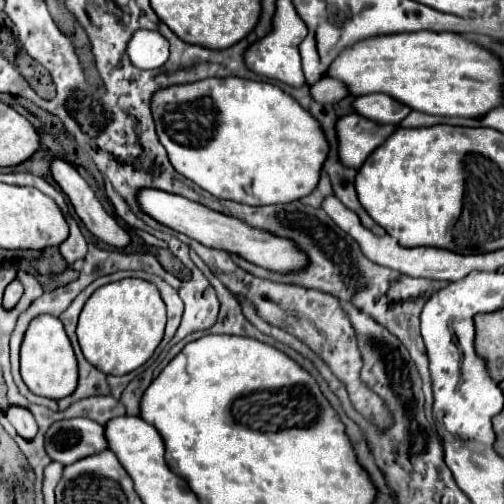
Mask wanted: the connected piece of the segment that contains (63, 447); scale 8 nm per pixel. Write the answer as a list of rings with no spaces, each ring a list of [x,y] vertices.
[[[89,418],[57,420],[45,432],[45,452],[51,460],[73,464],[107,448],[103,426]]]

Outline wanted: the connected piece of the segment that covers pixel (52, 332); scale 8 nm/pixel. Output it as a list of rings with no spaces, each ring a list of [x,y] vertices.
[[[41,314],[29,324],[21,344],[21,378],[33,394],[53,400],[69,396],[77,386],[77,360],[59,318]]]

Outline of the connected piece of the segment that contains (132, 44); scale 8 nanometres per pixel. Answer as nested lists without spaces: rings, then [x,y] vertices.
[[[137,30],[127,44],[127,56],[141,70],[163,66],[163,36],[155,30]]]

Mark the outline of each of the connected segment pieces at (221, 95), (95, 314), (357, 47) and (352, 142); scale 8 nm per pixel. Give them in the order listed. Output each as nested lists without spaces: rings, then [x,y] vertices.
[[[231,76],[167,86],[151,96],[151,114],[173,168],[217,198],[241,204],[287,204],[307,196],[319,182],[329,148],[319,122],[273,84]]]
[[[139,278],[105,284],[93,292],[79,316],[79,346],[93,366],[105,374],[129,374],[145,364],[159,346],[165,330],[165,304],[159,290]]]
[[[413,32],[413,34],[383,34],[383,36],[373,36],[373,38],[367,38],[367,40],[361,40],[361,42],[355,42],[353,46],[349,46],[349,50],[341,50],[341,54],[333,60],[333,66],[329,66],[329,74],[325,76],[331,76],[331,78],[337,78],[339,82],[345,84],[345,88],[349,90],[349,94],[353,96],[361,96],[361,94],[373,94],[373,92],[383,92],[383,94],[389,94],[391,98],[397,98],[399,102],[405,102],[411,110],[417,110],[417,112],[423,112],[423,114],[435,114],[435,116],[465,116],[465,118],[479,118],[483,114],[487,114],[487,110],[495,108],[501,104],[501,84],[503,84],[503,74],[501,74],[501,62],[497,60],[497,56],[493,56],[491,52],[483,50],[481,46],[475,46],[467,40],[463,40],[461,36],[457,34],[451,34],[451,32]]]
[[[357,114],[341,116],[335,124],[339,162],[347,168],[357,170],[393,130],[395,126],[379,126]]]

